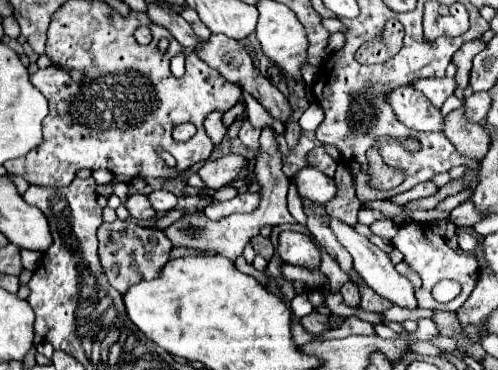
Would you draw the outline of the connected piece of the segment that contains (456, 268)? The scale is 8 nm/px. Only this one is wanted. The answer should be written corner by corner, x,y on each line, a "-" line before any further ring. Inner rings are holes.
410,222
406,226
400,226
400,232
398,236
392,240
394,248
398,248
404,258
406,258
406,264
420,276
422,280
422,288
416,290
416,300
418,300
418,306
422,308
430,308
430,310
458,310
466,298
470,296
470,292
474,290
474,284
478,282
478,270
476,270
476,258
474,254
458,254
456,250
448,248
446,246
446,240
438,234
432,232
430,226
418,226
418,222
-
440,280
456,280
460,286
462,286
462,292
460,296
456,296
452,302
436,302
434,296
432,296
432,288
440,282

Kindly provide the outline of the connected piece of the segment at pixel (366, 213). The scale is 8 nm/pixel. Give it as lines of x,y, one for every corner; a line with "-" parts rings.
362,208
360,214
358,214
358,222
360,224
366,224
366,226
372,226
376,220
384,220
386,216
378,210
372,210
372,208

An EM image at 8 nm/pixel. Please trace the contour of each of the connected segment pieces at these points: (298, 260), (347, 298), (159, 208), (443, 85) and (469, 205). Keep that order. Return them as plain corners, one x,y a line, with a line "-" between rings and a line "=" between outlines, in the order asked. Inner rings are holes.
294,230
280,232
278,254
284,262
304,266
310,270
318,268
318,264
320,264
320,254
318,254
316,246
312,244
312,240
306,234
294,232
=
346,282
346,284
342,286
340,294
342,294
342,298
344,298
344,304
348,304
348,306
352,306
352,308
354,308
354,306
360,302
358,290
356,290
356,286
354,286
352,282
=
154,190
154,192
148,194
148,200
150,200
150,204
156,212
168,212
176,206
178,198
168,190
=
416,78
412,82
412,86
422,92
430,102
432,106
440,108
444,104
444,100
454,92
456,84
454,84
454,78
=
466,200
462,204
458,204
450,216
452,216
452,222
456,222
456,226
474,226
482,220
480,216
482,212
476,208
476,204
472,200

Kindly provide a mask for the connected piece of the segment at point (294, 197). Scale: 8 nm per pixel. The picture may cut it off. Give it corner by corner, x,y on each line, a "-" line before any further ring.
293,180
290,181
287,201
288,201
288,210
292,214
292,216
296,219
296,221
299,224
306,226
307,217
303,210
301,197
297,192
296,185
294,184

